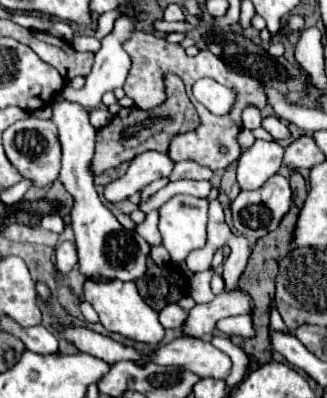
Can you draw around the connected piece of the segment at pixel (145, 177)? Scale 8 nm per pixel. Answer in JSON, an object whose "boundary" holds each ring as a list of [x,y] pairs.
{"boundary":[[[146,151],[142,155],[138,155],[136,159],[132,159],[126,175],[118,181],[112,181],[110,185],[106,185],[104,195],[108,201],[124,201],[130,195],[138,193],[140,189],[144,189],[148,183],[168,177],[174,169],[174,161],[166,155],[166,153],[158,153],[158,151]]]}

